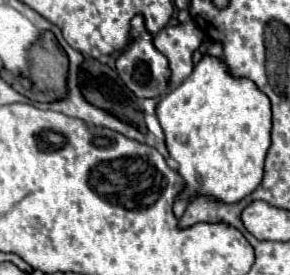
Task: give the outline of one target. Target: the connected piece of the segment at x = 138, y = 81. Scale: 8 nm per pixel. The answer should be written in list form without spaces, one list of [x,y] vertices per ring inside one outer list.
[[[143,18],[131,22],[133,44],[117,58],[117,72],[135,96],[163,96],[167,88],[167,60],[155,52],[153,36],[143,28]]]

